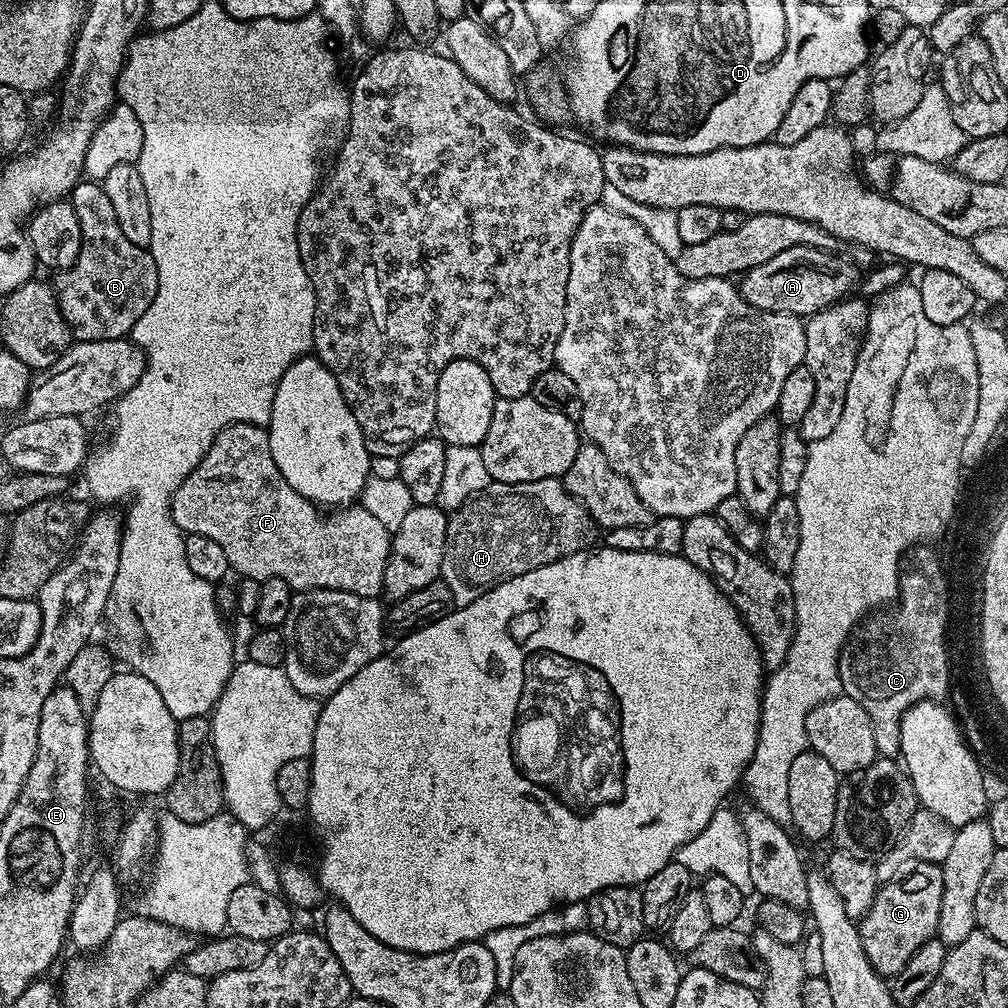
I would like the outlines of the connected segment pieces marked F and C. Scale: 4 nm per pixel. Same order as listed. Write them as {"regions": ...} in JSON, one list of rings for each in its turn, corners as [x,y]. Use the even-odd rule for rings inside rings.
{"regions":[[[[231,424],[214,438],[198,466],[172,496],[172,521],[184,534],[203,534],[226,550],[229,569],[245,580],[282,578],[296,592],[312,588],[342,590],[359,596],[379,597],[384,591],[386,562],[392,555],[390,529],[362,506],[344,506],[333,516],[320,516],[321,509],[282,478],[270,454],[268,433],[259,424]]],[[[917,546],[911,549],[910,555],[906,560],[906,567],[903,569],[900,578],[900,590],[891,606],[885,607],[883,610],[876,610],[867,618],[860,621],[852,630],[852,635],[848,641],[844,643],[844,649],[840,651],[840,687],[843,695],[853,696],[862,706],[862,710],[866,710],[866,714],[870,714],[870,722],[874,726],[874,742],[876,743],[876,751],[881,757],[896,758],[900,754],[900,719],[906,714],[906,710],[910,710],[912,706],[919,703],[920,700],[936,700],[949,695],[948,688],[948,643],[949,641],[940,635],[940,628],[949,631],[950,620],[944,616],[944,580],[940,580],[940,572],[936,572],[936,555],[935,551],[930,550],[928,546]]]]}

